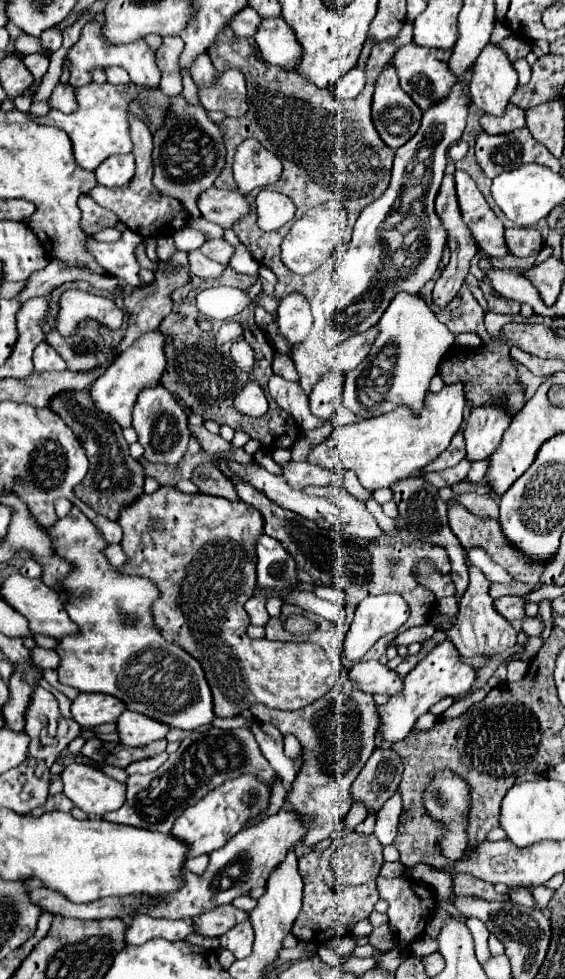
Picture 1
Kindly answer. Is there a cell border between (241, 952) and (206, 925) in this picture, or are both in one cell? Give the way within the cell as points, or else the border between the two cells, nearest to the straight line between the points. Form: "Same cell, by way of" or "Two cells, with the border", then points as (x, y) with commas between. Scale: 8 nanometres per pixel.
Two cells, with the border (219, 937), (226, 934), (226, 932), (232, 930), (232, 928), (235, 928), (238, 924), (244, 923), (245, 921), (249, 921)

